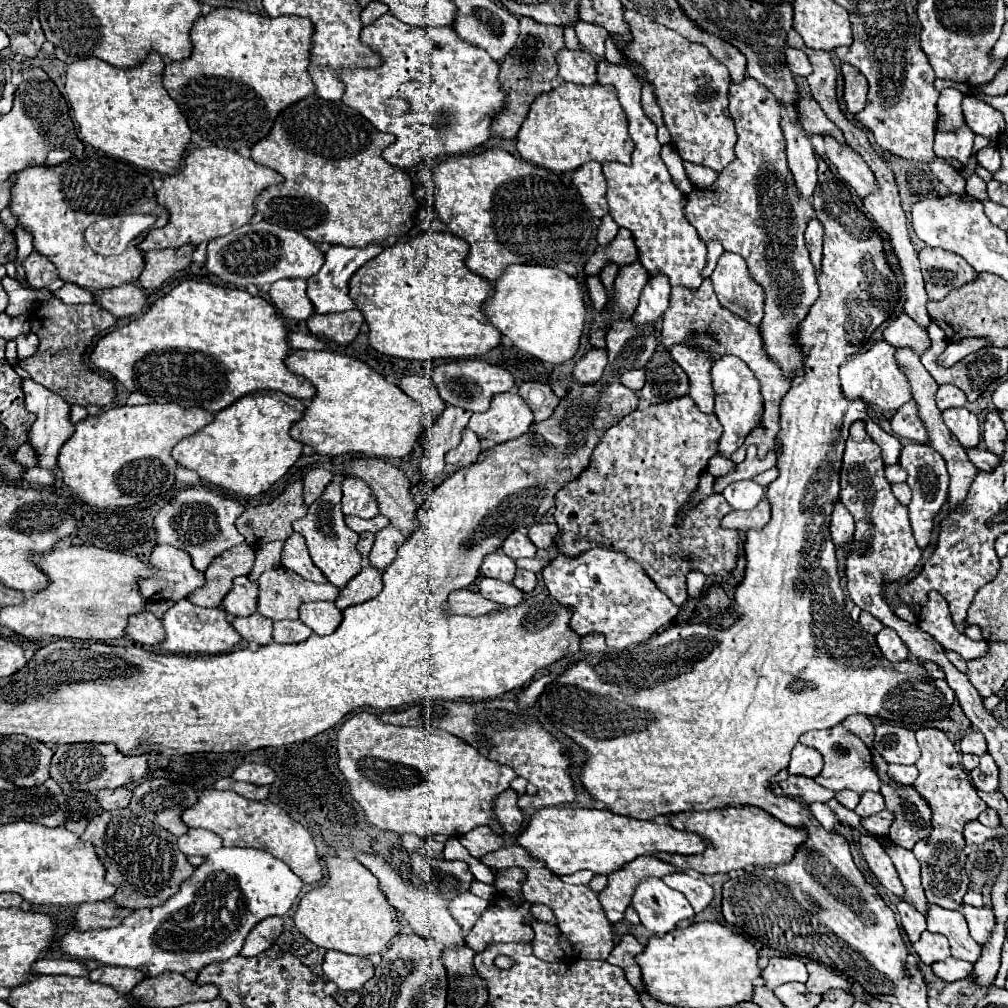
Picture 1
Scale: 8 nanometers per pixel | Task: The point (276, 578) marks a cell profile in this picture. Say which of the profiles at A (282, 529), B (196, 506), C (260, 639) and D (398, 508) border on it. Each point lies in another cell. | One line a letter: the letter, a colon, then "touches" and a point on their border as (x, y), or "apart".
A: apart
B: apart
C: touches (264, 616)
D: apart

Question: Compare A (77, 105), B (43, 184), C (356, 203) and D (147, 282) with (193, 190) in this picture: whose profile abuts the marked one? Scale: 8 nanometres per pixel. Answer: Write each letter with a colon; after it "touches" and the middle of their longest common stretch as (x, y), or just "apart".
A: touches (179, 167)
B: touches (162, 207)
C: touches (267, 185)
D: touches (169, 247)

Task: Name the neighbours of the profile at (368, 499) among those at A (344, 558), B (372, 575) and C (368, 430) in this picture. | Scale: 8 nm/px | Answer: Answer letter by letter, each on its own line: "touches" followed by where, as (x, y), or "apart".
A: touches (341, 497)
B: apart
C: apart

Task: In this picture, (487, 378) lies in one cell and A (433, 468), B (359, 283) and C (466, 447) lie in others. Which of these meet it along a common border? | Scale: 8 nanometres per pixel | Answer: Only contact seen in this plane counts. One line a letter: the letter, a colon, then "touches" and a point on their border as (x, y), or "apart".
A: touches (459, 406)
B: touches (466, 357)
C: apart

